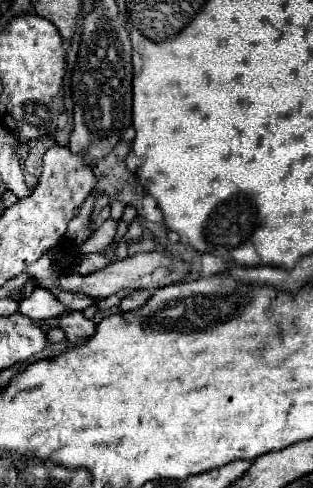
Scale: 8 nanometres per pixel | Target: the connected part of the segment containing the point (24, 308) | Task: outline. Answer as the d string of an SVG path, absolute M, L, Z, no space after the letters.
M35 289L33 295L29 295L27 299L19 301L19 313L29 317L29 319L41 319L41 321L49 321L55 319L55 315L63 315L69 309L63 307L53 293L45 291L45 289Z

